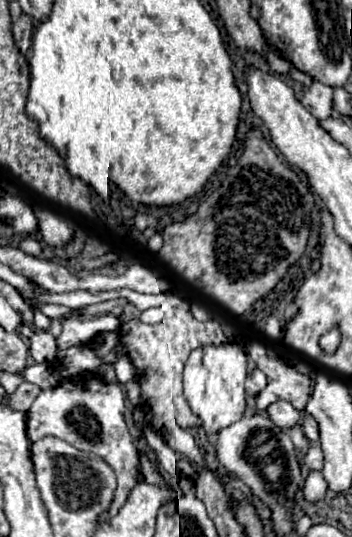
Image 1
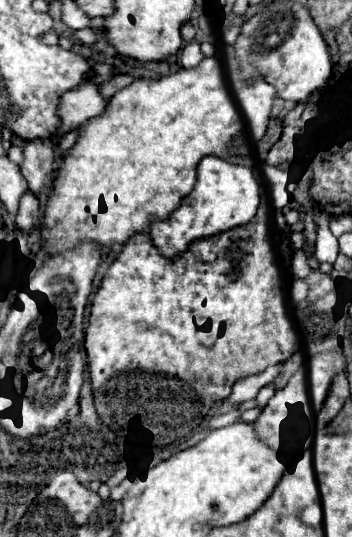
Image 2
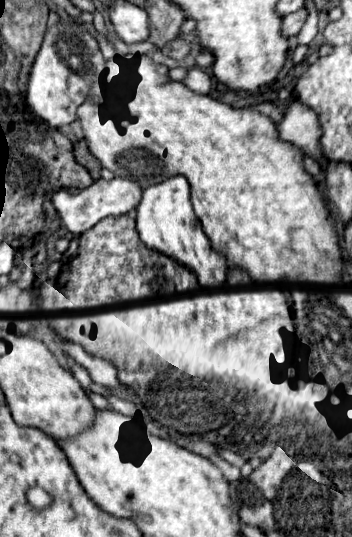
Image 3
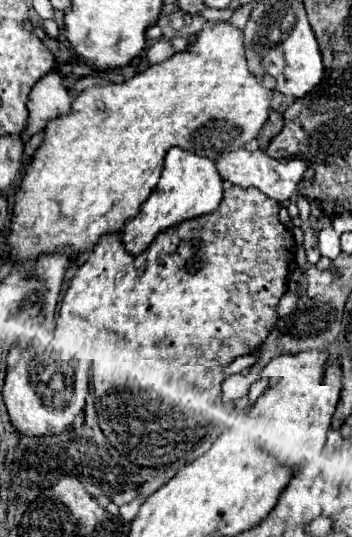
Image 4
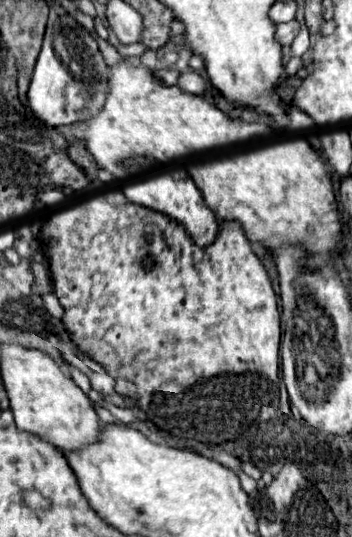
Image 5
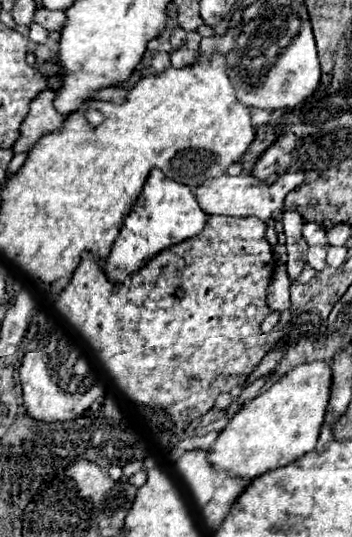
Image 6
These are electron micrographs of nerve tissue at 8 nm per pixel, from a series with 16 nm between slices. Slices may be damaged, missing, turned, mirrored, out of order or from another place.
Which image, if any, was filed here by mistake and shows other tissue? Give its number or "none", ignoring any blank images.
1

